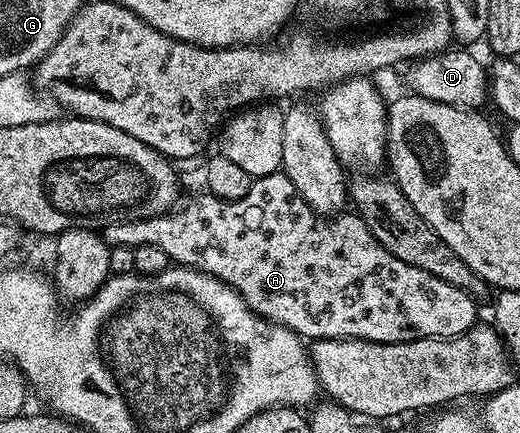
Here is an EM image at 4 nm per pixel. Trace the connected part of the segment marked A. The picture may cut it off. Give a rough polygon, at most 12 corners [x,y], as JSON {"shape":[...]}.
{"shape":[[283,173],[107,225],[305,341],[455,338],[478,300]]}

